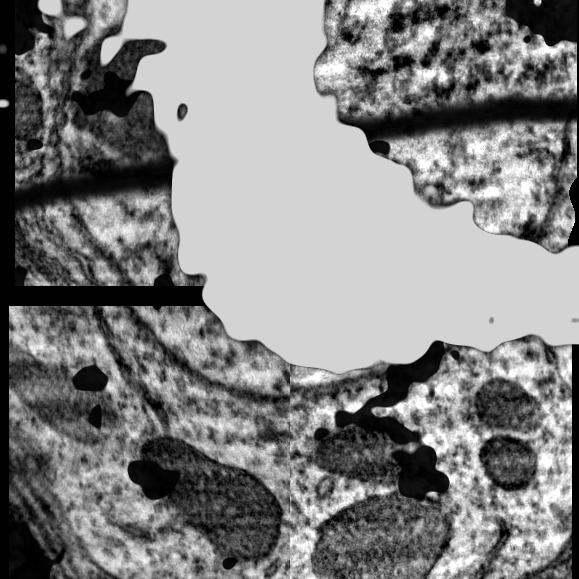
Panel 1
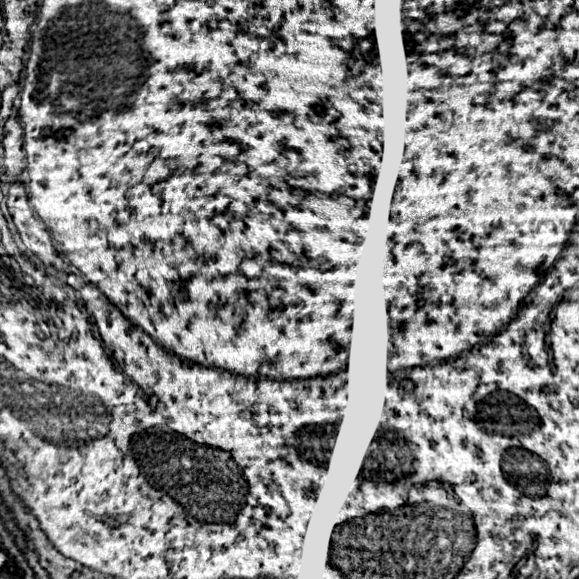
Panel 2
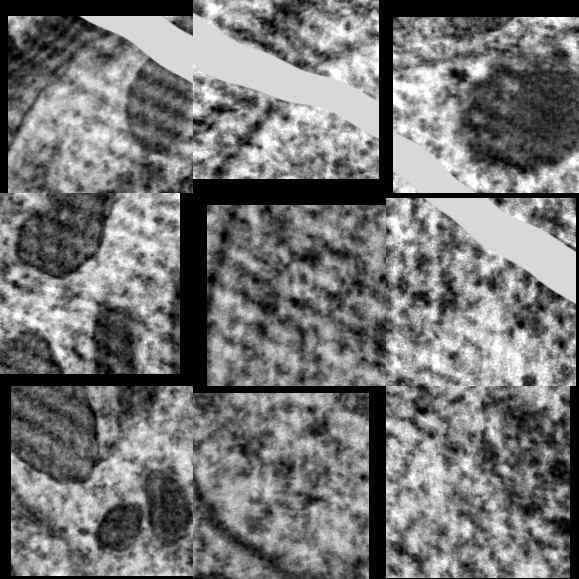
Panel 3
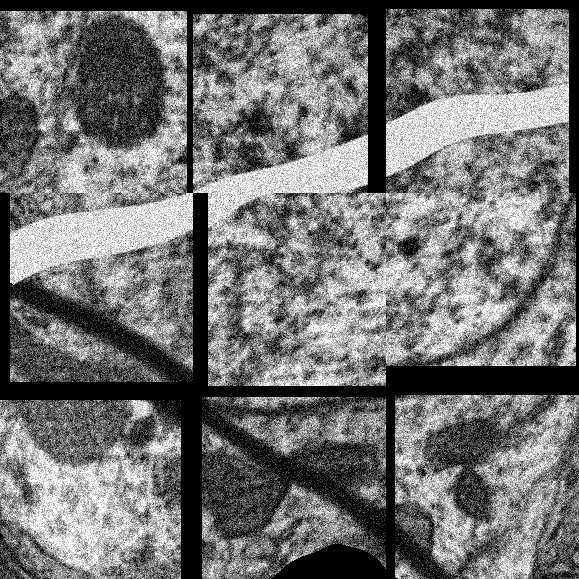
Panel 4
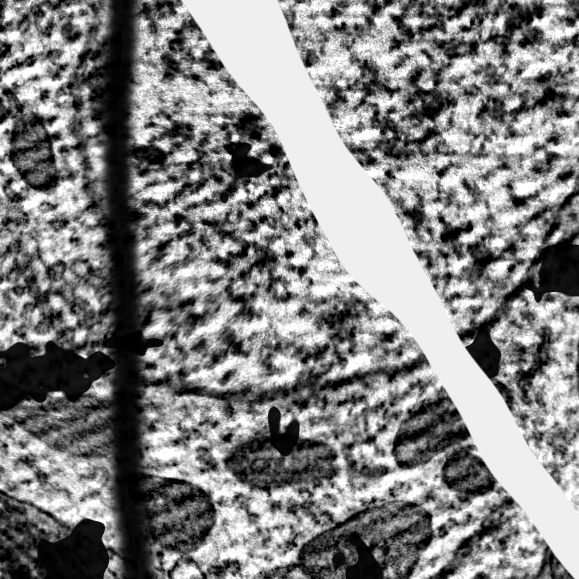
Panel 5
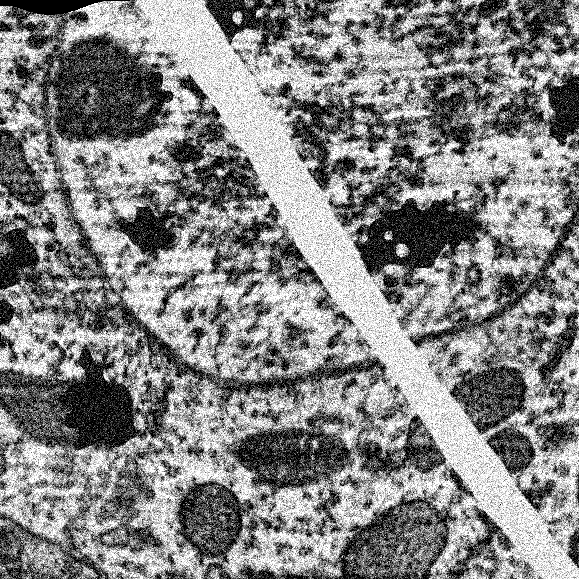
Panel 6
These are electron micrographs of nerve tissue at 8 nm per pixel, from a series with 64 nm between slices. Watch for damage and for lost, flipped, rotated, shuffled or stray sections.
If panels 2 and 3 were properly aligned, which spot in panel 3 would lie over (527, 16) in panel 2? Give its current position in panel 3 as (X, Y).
(548, 526)

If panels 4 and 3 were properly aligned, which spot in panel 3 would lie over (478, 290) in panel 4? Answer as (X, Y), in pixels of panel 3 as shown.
(260, 494)

